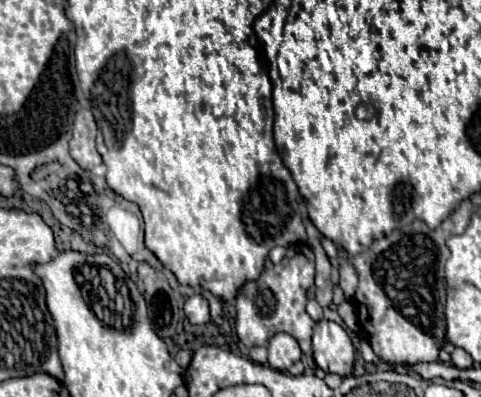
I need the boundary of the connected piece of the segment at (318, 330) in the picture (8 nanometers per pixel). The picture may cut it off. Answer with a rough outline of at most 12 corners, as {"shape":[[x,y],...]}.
{"shape":[[321,319],[313,359],[325,373],[349,375],[355,347],[345,329]]}

